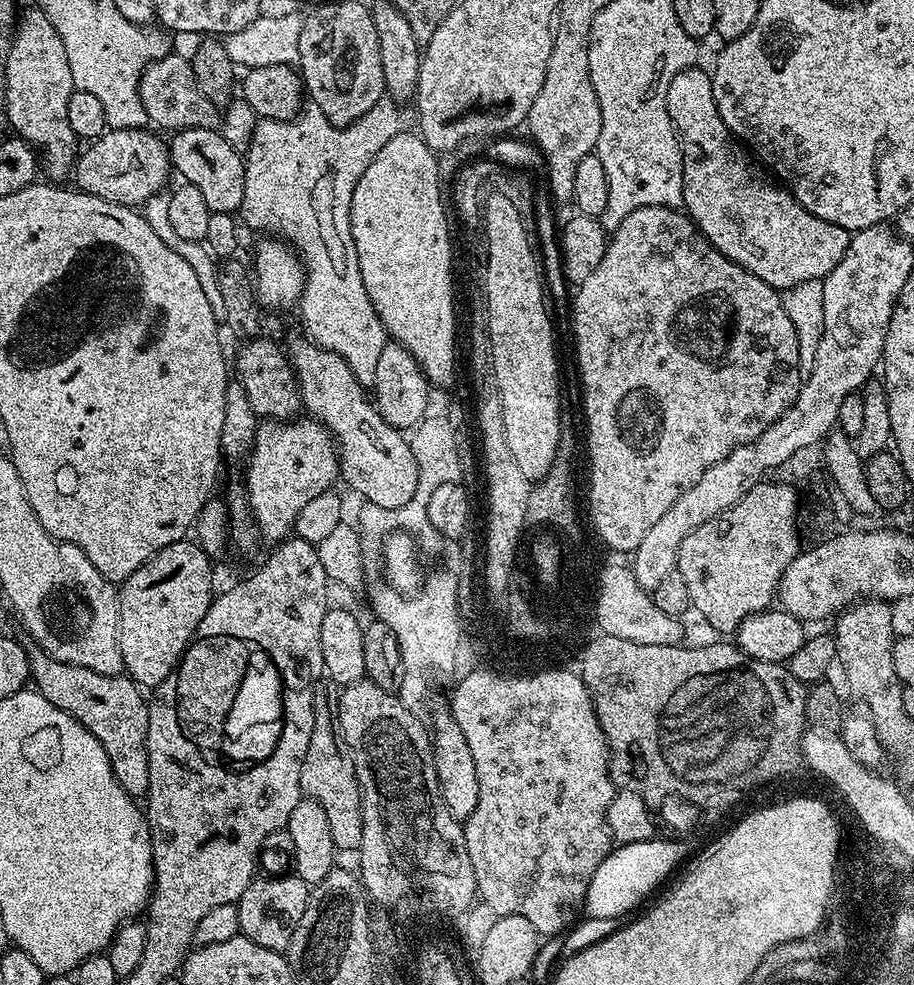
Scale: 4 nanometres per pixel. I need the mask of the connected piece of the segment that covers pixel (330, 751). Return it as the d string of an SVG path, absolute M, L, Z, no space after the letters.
M336 686L317 687L314 694L314 730L310 733L310 746L306 746L306 758L302 758L301 793L307 799L318 802L326 810L330 825L330 838L334 838L337 853L359 853L364 833L360 780L356 776L356 764L344 744L340 732L340 694Z

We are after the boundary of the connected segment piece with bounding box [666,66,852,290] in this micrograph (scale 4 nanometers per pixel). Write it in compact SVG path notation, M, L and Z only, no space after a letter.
M693 66L674 74L670 90L666 90L666 106L684 163L683 211L723 256L777 290L823 280L842 262L852 233L810 214L787 187L768 181L759 172L757 161L734 142L726 122L722 122L707 71Z

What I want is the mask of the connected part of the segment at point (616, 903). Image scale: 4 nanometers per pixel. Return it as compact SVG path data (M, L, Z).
M653 837L646 842L628 843L615 847L609 852L595 874L592 875L590 887L584 899L583 913L586 918L622 918L629 915L634 908L639 909L640 905L668 876L675 873L676 864L682 861L687 855L687 847L680 841L671 838L660 840L661 837Z

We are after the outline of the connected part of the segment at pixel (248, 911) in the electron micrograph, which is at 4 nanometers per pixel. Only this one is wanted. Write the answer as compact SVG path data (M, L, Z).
M295 874L253 879L238 901L240 932L258 946L283 953L290 946L298 922L302 922L302 914L306 914L309 891L310 885Z

